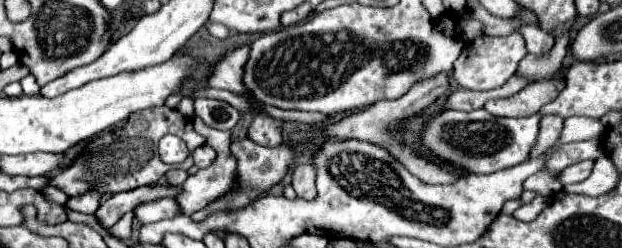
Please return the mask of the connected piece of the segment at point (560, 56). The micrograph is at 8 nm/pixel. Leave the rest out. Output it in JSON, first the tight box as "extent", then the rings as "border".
{"extent":[516,32,570,78],"border":[[[564,32],[560,36],[554,38],[554,46],[548,54],[542,54],[542,56],[534,56],[534,54],[526,54],[518,66],[518,72],[516,74],[522,74],[526,78],[550,78],[562,64],[566,52],[570,48],[570,34]]]}

